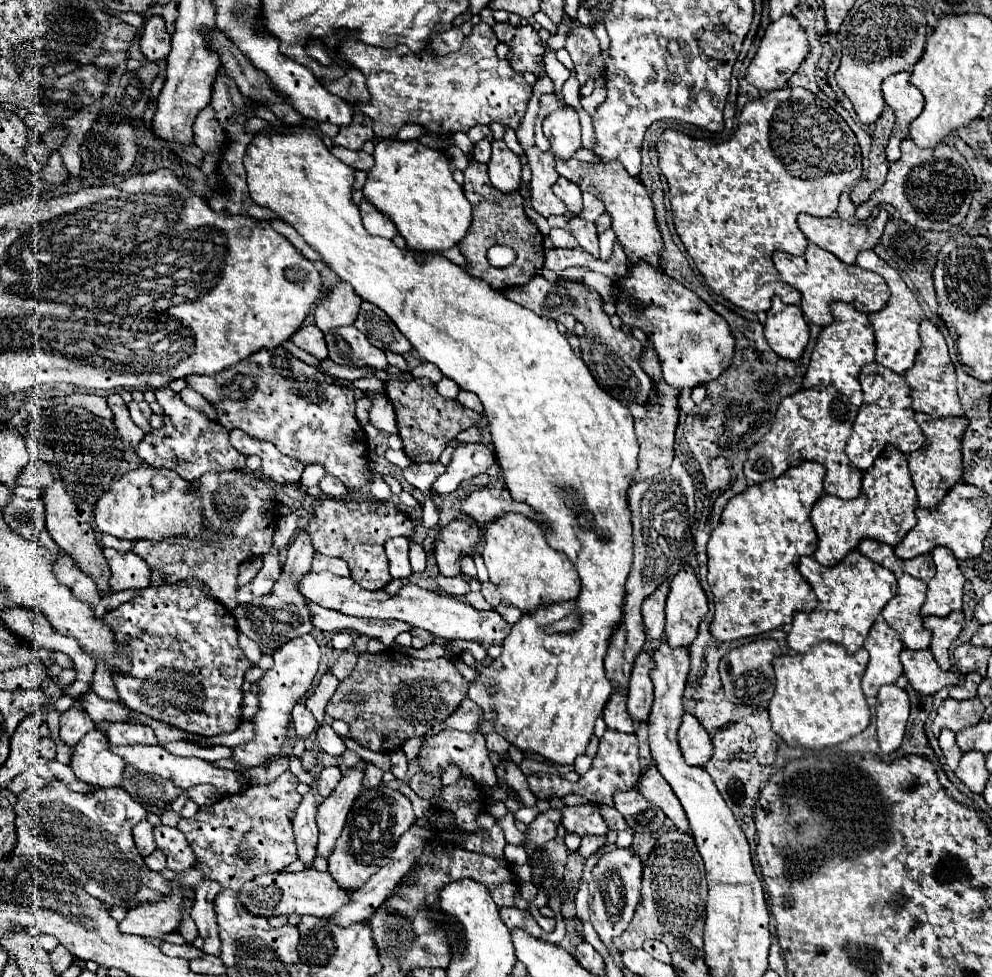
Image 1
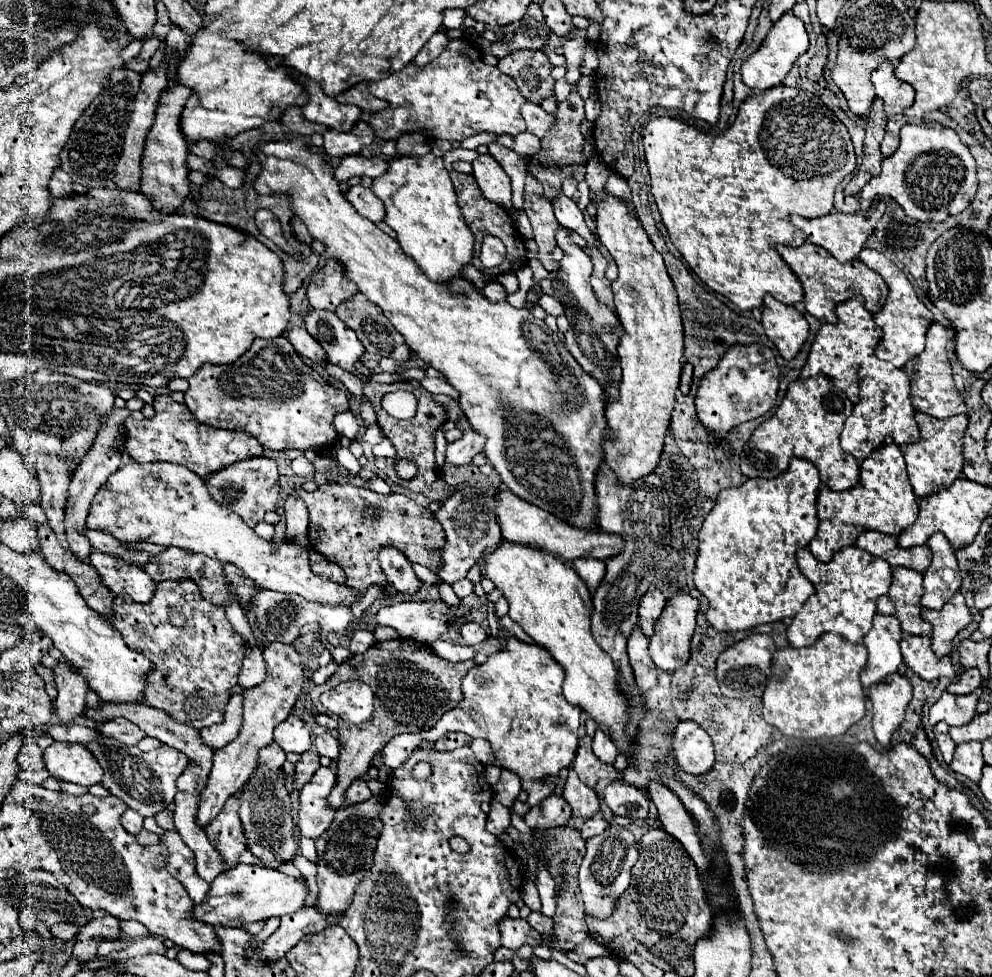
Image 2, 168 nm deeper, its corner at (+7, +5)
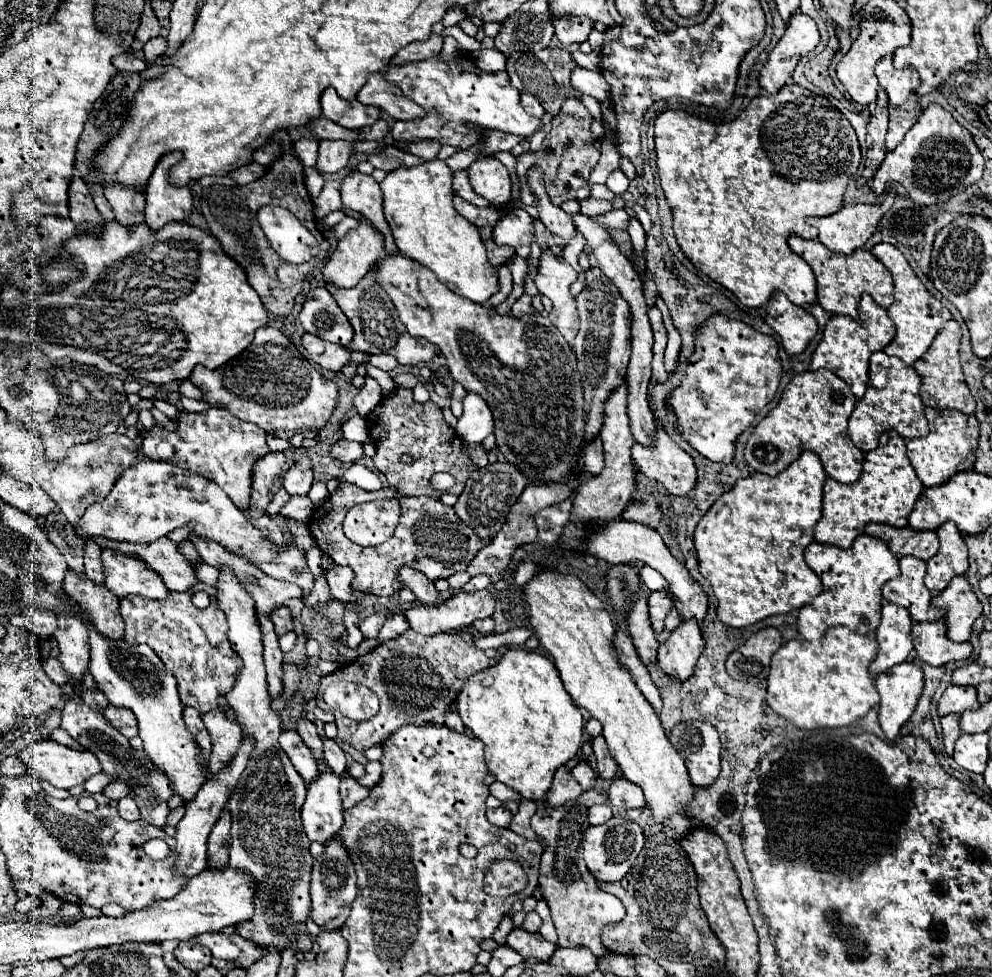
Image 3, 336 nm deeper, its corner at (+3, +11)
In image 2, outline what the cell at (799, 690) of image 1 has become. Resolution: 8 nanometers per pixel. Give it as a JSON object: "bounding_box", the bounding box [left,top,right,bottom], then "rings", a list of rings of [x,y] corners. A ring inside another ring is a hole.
{"bounding_box":[762,633,866,739],"rings":[[[824,633],[810,647],[778,649],[772,659],[772,677],[762,695],[764,719],[788,737],[818,739],[818,737],[844,735],[866,713],[866,695],[860,683],[860,671],[864,665],[866,665],[866,647],[862,643],[850,643],[848,639],[836,633]]]}

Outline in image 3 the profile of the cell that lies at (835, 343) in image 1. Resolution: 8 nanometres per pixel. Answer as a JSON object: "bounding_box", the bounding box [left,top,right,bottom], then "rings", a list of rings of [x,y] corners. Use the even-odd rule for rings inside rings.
{"bounding_box":[812,293,896,399],"rings":[[[868,293],[862,295],[860,301],[860,317],[852,319],[852,317],[832,317],[826,327],[824,327],[824,335],[822,341],[818,343],[814,355],[812,355],[812,369],[830,369],[832,373],[836,373],[840,379],[844,379],[848,383],[848,387],[852,389],[852,393],[860,399],[866,391],[866,383],[868,383],[868,357],[874,351],[882,351],[894,337],[896,329],[894,323],[890,321],[890,317],[886,315],[886,309],[878,307],[872,297]]]}

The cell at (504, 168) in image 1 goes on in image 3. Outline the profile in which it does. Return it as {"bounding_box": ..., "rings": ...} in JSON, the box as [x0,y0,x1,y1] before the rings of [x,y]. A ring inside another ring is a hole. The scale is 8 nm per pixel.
{"bounding_box":[468,157,510,205],"rings":[[[480,157],[468,169],[470,183],[478,195],[494,205],[510,201],[510,175],[496,157]]]}

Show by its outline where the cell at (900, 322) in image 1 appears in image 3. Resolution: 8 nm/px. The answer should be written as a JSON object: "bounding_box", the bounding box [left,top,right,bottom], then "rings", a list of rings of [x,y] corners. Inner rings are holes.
{"bounding_box":[872,243,952,365],"rings":[[[878,243],[872,249],[872,253],[874,253],[874,257],[878,261],[882,261],[886,265],[886,269],[894,277],[894,303],[888,307],[888,317],[896,325],[896,337],[886,345],[884,353],[900,357],[906,365],[912,365],[916,359],[920,359],[924,355],[924,351],[934,341],[936,333],[942,329],[942,323],[948,321],[948,319],[952,319],[952,315],[950,315],[950,311],[934,295],[928,293],[928,289],[914,275],[912,267],[908,265],[908,261],[900,253],[900,249],[896,249],[890,243]]]}

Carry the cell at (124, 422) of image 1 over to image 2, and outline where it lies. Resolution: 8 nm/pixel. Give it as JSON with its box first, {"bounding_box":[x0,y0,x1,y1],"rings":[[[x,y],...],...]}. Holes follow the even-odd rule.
{"bounding_box":[64,407,130,561],"rings":[[[116,407],[116,413],[112,413],[112,421],[108,421],[108,425],[104,425],[104,429],[100,429],[100,437],[96,437],[96,445],[90,449],[88,457],[80,463],[80,467],[76,469],[72,483],[68,487],[68,495],[72,497],[72,509],[68,509],[66,521],[64,521],[66,523],[66,537],[68,537],[68,543],[70,543],[70,551],[76,553],[76,557],[80,561],[88,561],[88,555],[92,551],[88,541],[84,541],[84,533],[82,533],[86,529],[84,521],[86,521],[86,515],[88,515],[88,507],[90,507],[92,497],[100,489],[100,485],[104,485],[104,481],[120,469],[120,457],[116,457],[116,453],[112,453],[112,441],[116,441],[116,425],[120,425],[120,421],[126,421],[128,415],[130,415],[128,409]]]}

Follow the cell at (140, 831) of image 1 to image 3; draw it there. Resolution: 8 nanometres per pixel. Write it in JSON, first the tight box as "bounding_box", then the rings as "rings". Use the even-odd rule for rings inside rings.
{"bounding_box":[118,797,140,821],"rings":[[[130,797],[120,799],[118,811],[120,811],[120,817],[126,819],[126,821],[138,821],[138,819],[140,819],[140,811],[138,811],[134,799],[130,799]]]}

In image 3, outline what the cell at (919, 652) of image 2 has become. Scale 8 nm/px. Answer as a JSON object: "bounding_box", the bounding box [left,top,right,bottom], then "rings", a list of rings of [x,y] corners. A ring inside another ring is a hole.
{"bounding_box":[912,619,972,667],"rings":[[[944,619],[936,623],[914,623],[912,641],[918,659],[934,667],[942,667],[948,661],[964,661],[972,655],[970,643],[954,643],[946,639]]]}

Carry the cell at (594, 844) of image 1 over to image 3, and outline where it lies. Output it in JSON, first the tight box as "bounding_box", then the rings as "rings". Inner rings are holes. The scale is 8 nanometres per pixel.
{"bounding_box":[588,805,612,825],"rings":[[[594,805],[588,809],[590,825],[602,825],[612,817],[612,809],[608,805]]]}

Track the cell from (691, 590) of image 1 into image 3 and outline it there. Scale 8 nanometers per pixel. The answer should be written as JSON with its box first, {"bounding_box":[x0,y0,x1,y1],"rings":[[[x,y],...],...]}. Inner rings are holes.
{"bounding_box":[658,619,704,681],"rings":[[[686,619],[674,631],[670,631],[670,637],[664,643],[660,643],[658,667],[666,675],[684,681],[692,675],[702,649],[704,641],[700,635],[700,625],[696,619]]]}

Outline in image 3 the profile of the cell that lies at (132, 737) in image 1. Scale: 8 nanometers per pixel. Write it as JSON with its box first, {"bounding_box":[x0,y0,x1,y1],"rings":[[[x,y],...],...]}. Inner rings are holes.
{"bounding_box":[104,707,138,737],"rings":[[[106,707],[104,709],[104,717],[108,719],[108,723],[118,729],[122,735],[136,737],[138,735],[138,727],[136,727],[136,717],[132,715],[132,711],[128,709],[116,709],[116,707]]]}

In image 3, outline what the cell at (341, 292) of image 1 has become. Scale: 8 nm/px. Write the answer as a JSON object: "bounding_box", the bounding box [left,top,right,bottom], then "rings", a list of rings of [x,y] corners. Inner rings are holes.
{"bounding_box":[322,225,384,287],"rings":[[[368,225],[348,231],[322,269],[326,283],[334,287],[354,287],[384,253],[384,237]]]}

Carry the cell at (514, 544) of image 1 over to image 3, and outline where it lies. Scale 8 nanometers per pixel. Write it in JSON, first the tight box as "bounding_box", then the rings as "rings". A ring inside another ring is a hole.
{"bounding_box":[522,569,692,835],"rings":[[[540,569],[522,587],[522,601],[528,609],[534,635],[552,655],[560,671],[564,689],[578,707],[586,707],[588,713],[602,723],[604,739],[622,775],[642,787],[646,803],[658,823],[668,825],[674,835],[688,833],[692,823],[682,807],[692,799],[692,781],[684,759],[668,741],[656,711],[636,683],[632,683],[628,669],[618,661],[612,645],[614,625],[604,603],[582,579],[572,573],[560,573],[558,569]]]}

